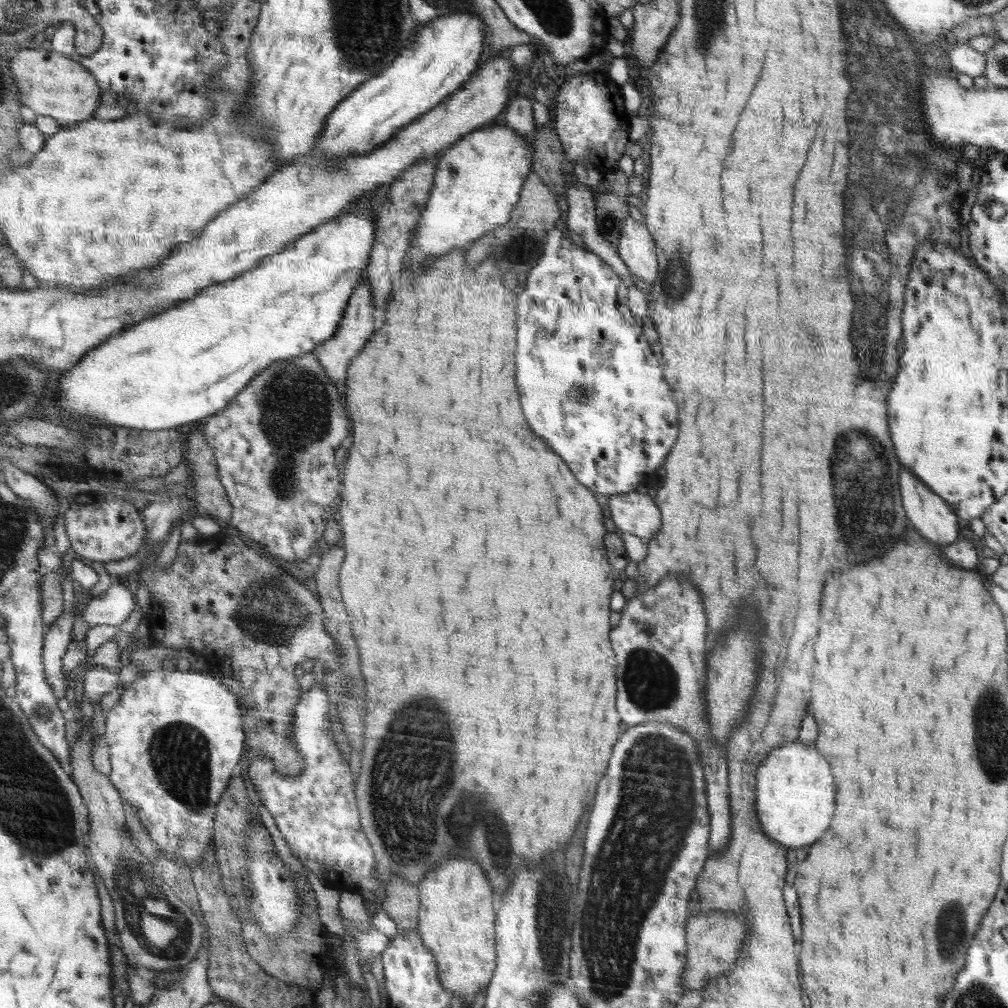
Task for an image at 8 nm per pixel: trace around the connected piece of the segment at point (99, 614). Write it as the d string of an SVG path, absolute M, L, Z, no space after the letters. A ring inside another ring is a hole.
M115 579L112 586L101 596L92 598L86 612L86 621L92 628L100 625L120 627L138 608L138 596L124 580Z

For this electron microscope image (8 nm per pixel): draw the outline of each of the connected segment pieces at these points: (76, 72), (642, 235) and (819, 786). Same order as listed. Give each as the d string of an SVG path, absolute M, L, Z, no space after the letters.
M44 48L24 50L14 58L12 66L23 102L37 115L56 118L68 126L94 119L96 110L102 106L104 90L93 71L68 55Z
M628 217L623 222L617 252L632 276L651 284L656 281L658 262L654 240L640 221Z
M802 742L774 749L770 758L766 757L766 766L758 771L758 814L762 814L762 826L770 830L770 838L784 844L786 848L800 848L806 844L814 844L830 826L834 816L834 778L828 762L818 754L814 746L806 746Z

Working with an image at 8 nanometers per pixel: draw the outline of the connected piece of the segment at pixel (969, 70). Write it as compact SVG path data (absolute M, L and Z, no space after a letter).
M950 43L947 53L951 68L972 78L984 74L985 54L975 50L969 43Z

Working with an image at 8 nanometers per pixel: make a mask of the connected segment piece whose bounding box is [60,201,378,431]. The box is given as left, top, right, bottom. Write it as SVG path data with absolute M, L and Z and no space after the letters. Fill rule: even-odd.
M355 202L349 208L343 210L343 214L340 216L331 218L330 221L317 226L315 230L298 237L284 251L265 257L255 269L249 270L248 273L242 273L240 277L236 277L232 281L209 286L208 290L202 290L202 294L197 294L192 302L180 302L174 310L166 310L158 318L150 318L150 320L134 326L126 334L122 334L118 338L112 338L110 342L106 341L106 344L102 343L102 346L92 349L94 352L88 354L74 370L64 374L64 378L60 382L60 404L68 412L76 412L76 414L82 414L82 416L91 416L98 420L104 420L106 424L112 422L112 424L120 424L123 427L151 431L180 428L183 424L186 425L220 412L241 393L261 370L268 368L274 361L288 360L289 358L301 357L303 354L310 353L321 342L328 341L337 332L338 326L343 320L344 308L346 308L348 299L352 296L352 289L364 277L365 270L370 266L373 257L373 246L374 242L376 242L376 220L378 220L378 215L374 220L374 212L367 211L363 202Z

